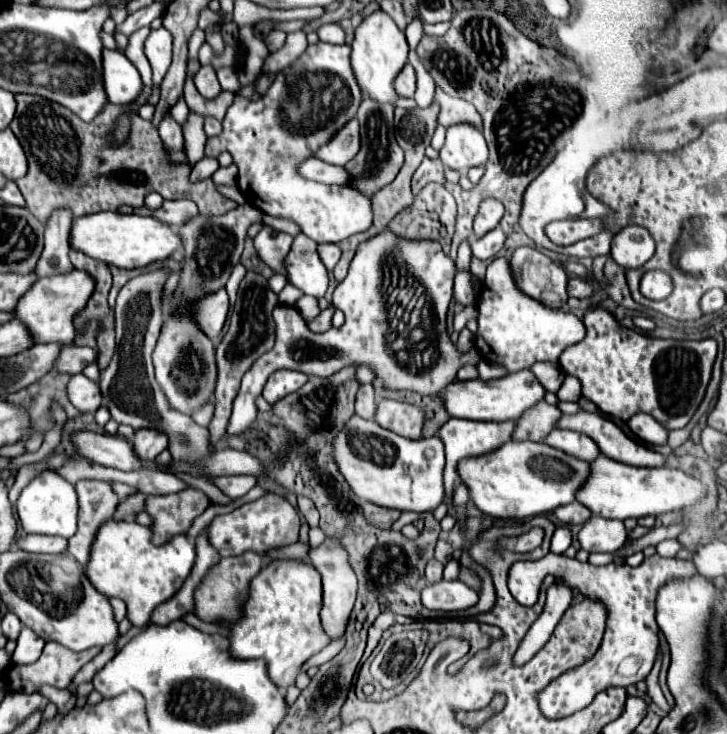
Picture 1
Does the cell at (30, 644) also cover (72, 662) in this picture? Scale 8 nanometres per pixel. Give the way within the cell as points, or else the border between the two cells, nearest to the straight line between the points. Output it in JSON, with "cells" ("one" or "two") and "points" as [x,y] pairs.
{"cells":"two","points":[[11,664],[27,665],[30,663],[35,663],[40,658],[40,655],[42,654],[42,651],[44,650],[44,647],[46,646],[47,642]]}

